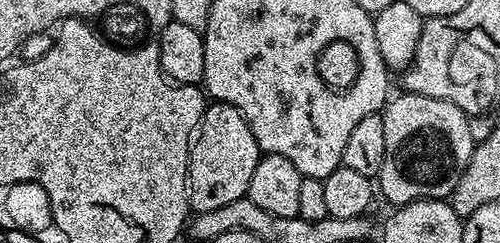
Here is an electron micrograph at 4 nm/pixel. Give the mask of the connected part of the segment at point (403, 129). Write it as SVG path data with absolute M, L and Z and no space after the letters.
M403 92L401 96L387 100L381 110L384 163L376 178L377 188L394 207L416 200L449 198L474 154L475 142L468 131L469 116L447 101L419 93Z

